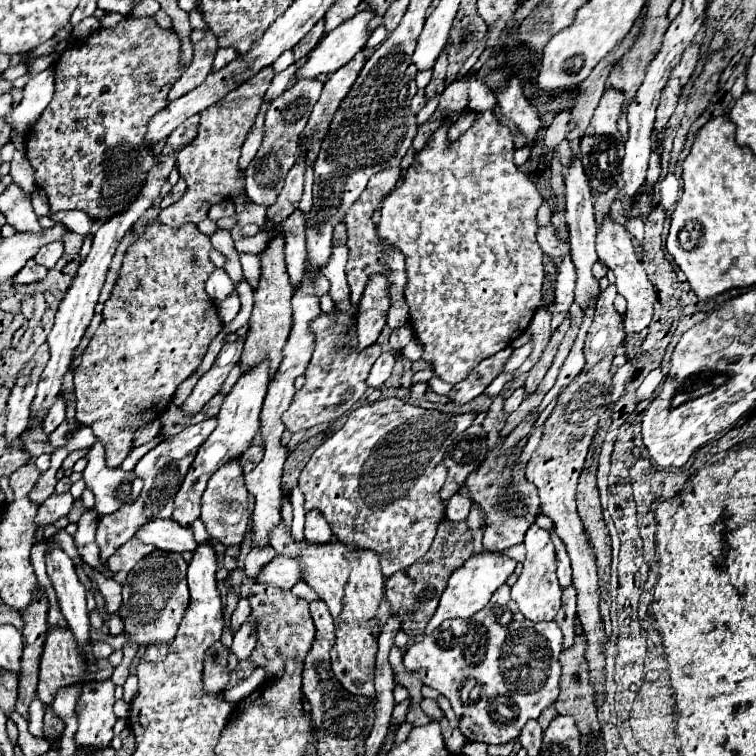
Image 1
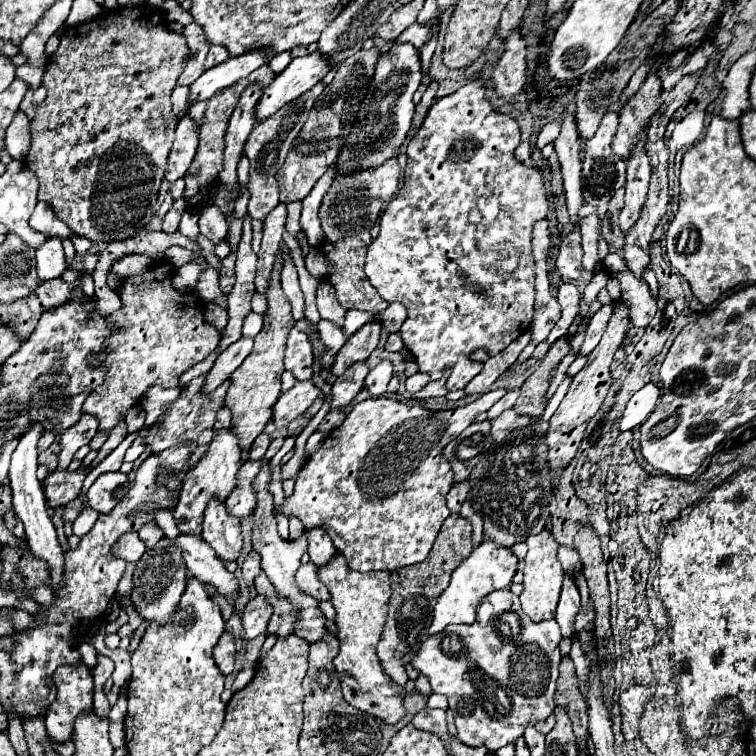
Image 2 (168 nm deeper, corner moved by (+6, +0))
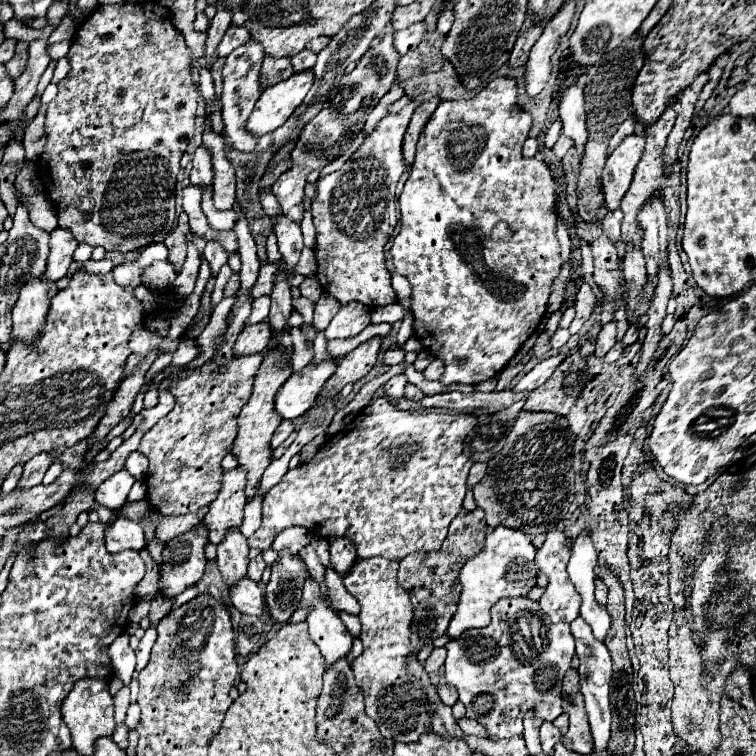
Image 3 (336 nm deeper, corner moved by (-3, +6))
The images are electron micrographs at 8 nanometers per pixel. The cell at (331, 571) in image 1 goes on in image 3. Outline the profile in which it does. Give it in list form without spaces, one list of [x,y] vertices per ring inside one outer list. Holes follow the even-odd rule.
[[[367,558],[357,560],[353,570],[343,576],[345,588],[359,600],[361,604],[361,642],[365,646],[363,654],[353,662],[353,674],[359,684],[359,688],[365,694],[365,714],[375,720],[379,730],[383,732],[383,738],[391,738],[395,742],[413,742],[419,740],[419,736],[431,732],[431,714],[435,712],[435,706],[429,704],[425,688],[407,672],[407,656],[411,656],[411,622],[413,622],[413,608],[407,592],[397,584],[397,560],[383,560],[383,558]]]

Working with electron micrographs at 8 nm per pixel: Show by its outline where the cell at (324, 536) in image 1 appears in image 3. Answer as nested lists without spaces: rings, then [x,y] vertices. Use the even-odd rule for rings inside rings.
[[[337,538],[331,544],[331,566],[335,568],[335,572],[339,572],[343,576],[343,572],[347,572],[347,568],[351,568],[351,564],[355,564],[355,560],[357,560],[357,552],[355,552],[355,544],[351,544],[351,540]]]

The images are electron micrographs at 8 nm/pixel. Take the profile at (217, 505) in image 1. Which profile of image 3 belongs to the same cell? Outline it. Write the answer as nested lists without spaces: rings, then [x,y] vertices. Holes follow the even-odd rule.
[[[229,530],[225,540],[217,546],[217,566],[227,590],[231,588],[231,584],[235,584],[235,580],[239,580],[239,576],[247,574],[247,552],[247,538],[239,530]]]

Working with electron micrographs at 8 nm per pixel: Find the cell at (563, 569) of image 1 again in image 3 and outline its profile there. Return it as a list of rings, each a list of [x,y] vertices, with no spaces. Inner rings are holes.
[[[579,616],[571,622],[571,634],[577,642],[577,656],[579,656],[579,678],[581,678],[581,694],[585,696],[585,708],[589,714],[591,734],[595,740],[595,750],[601,752],[607,748],[609,742],[609,726],[611,726],[611,704],[609,704],[609,690],[611,690],[611,656],[603,642],[595,640],[589,624]]]

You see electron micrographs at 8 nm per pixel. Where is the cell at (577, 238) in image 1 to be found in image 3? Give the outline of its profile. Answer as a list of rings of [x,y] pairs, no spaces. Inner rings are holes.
[[[569,86],[559,102],[559,118],[563,122],[563,134],[575,142],[577,150],[583,150],[587,142],[587,126],[585,126],[585,96],[583,86]]]

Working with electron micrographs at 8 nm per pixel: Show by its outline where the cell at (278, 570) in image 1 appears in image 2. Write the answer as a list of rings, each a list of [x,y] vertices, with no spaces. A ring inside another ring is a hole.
[[[312,562],[308,564],[302,564],[294,576],[294,582],[298,584],[298,588],[304,592],[304,594],[312,594],[312,598],[318,598],[318,600],[328,600],[330,594],[326,590],[326,586],[316,578],[316,568]]]

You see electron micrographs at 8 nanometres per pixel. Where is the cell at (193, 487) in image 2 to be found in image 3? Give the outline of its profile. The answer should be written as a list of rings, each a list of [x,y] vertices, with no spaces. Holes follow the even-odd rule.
[[[239,466],[223,474],[221,492],[217,500],[209,504],[211,510],[203,520],[203,524],[209,528],[211,544],[217,546],[227,534],[227,528],[241,528],[245,502],[245,470]]]

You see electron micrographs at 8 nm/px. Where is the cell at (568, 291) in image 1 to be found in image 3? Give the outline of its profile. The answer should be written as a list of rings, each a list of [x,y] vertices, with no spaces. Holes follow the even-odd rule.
[[[583,284],[581,286],[581,290],[577,292],[577,300],[575,300],[575,310],[577,310],[577,316],[575,316],[575,320],[573,320],[573,324],[571,324],[571,334],[577,334],[581,328],[583,328],[583,324],[591,318],[591,314],[593,314],[593,306],[595,306],[595,294],[593,294],[593,288],[591,288],[591,284]]]

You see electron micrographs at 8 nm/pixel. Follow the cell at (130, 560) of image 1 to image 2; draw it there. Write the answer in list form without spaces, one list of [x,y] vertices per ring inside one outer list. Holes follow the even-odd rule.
[[[136,532],[122,534],[118,538],[118,542],[112,546],[112,554],[116,558],[122,558],[122,560],[130,562],[130,564],[132,562],[138,562],[140,556],[144,554],[144,550],[146,550],[146,546],[144,546],[144,542],[140,540],[140,536]]]

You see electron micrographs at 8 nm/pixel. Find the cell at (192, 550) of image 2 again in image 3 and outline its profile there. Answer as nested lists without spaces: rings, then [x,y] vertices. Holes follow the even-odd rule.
[[[243,578],[237,586],[233,586],[229,598],[231,598],[231,604],[241,614],[255,614],[255,616],[267,614],[265,596],[261,592],[261,586],[253,582],[251,578]]]

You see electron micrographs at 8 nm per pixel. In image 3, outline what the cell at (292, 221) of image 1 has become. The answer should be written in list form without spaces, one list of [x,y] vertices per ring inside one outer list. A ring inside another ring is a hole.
[[[323,294],[323,296],[317,300],[317,304],[315,304],[315,320],[313,320],[313,326],[323,332],[323,330],[327,328],[327,324],[333,320],[333,316],[337,314],[339,308],[341,308],[341,304],[337,304],[337,302],[333,300],[333,296]]]

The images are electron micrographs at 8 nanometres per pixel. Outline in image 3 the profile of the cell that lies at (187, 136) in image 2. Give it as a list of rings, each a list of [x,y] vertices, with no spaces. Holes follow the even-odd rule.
[[[199,146],[195,156],[193,156],[193,168],[191,168],[191,184],[199,188],[211,188],[213,186],[213,166],[211,166],[211,156],[205,146]]]

